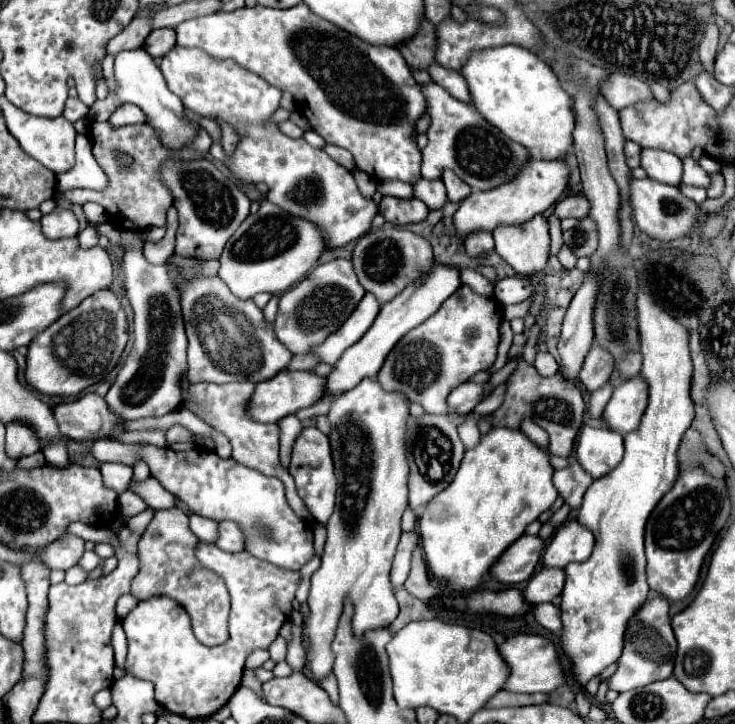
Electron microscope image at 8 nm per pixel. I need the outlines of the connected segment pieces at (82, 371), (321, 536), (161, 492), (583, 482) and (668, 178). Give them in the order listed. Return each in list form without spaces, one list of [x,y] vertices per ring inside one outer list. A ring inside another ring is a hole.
[[[108,288],[92,294],[40,332],[26,354],[26,382],[46,396],[76,396],[100,382],[118,364],[128,342],[128,322],[118,296]]]
[[[318,524],[315,528],[316,530],[313,531],[314,533],[314,548],[316,555],[322,557],[324,545],[326,542],[326,528],[322,524]]]
[[[148,478],[148,480],[140,482],[140,486],[130,484],[130,490],[136,490],[136,494],[142,496],[152,510],[172,508],[176,504],[176,498],[166,488],[162,488],[160,482],[154,480],[154,478]]]
[[[570,458],[570,466],[564,470],[558,470],[554,474],[554,486],[558,494],[564,498],[564,502],[572,508],[578,510],[582,504],[584,492],[590,488],[594,478],[578,464],[576,458]]]
[[[644,148],[642,168],[648,172],[650,178],[656,178],[658,182],[674,184],[674,186],[682,182],[682,162],[676,154],[660,152],[654,148]]]

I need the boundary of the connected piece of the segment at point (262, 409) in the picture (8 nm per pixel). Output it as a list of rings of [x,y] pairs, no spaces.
[[[280,372],[268,382],[258,382],[254,388],[254,394],[250,402],[246,402],[246,412],[254,422],[262,424],[274,424],[280,418],[294,414],[300,408],[312,406],[318,402],[324,394],[324,378],[312,374],[312,372]]]

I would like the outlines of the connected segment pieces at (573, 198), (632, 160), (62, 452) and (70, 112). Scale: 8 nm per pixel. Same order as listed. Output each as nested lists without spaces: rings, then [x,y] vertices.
[[[570,194],[564,200],[556,202],[554,214],[562,218],[586,218],[588,216],[588,200],[582,194]]]
[[[626,142],[624,154],[626,154],[626,160],[628,160],[630,168],[638,168],[640,166],[640,150],[642,148],[636,142]]]
[[[52,442],[52,444],[44,446],[42,454],[44,454],[46,460],[48,460],[50,464],[54,464],[54,466],[64,468],[64,466],[70,464],[70,460],[68,460],[68,450],[66,450],[66,444],[64,444],[64,442],[58,442],[58,444]]]
[[[68,98],[62,116],[64,116],[68,122],[74,124],[74,122],[78,122],[80,118],[86,116],[86,104],[82,104],[82,102],[76,100],[76,98]]]

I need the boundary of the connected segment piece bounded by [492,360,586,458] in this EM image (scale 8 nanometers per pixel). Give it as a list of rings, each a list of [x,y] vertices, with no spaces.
[[[520,360],[518,368],[512,372],[508,380],[506,398],[492,416],[494,416],[494,426],[506,426],[506,428],[518,428],[522,416],[530,416],[538,426],[542,426],[550,434],[550,452],[554,456],[568,458],[572,454],[574,440],[582,424],[584,408],[586,406],[580,390],[572,382],[568,382],[562,372],[544,378],[536,372],[534,366],[528,366],[524,360]]]

